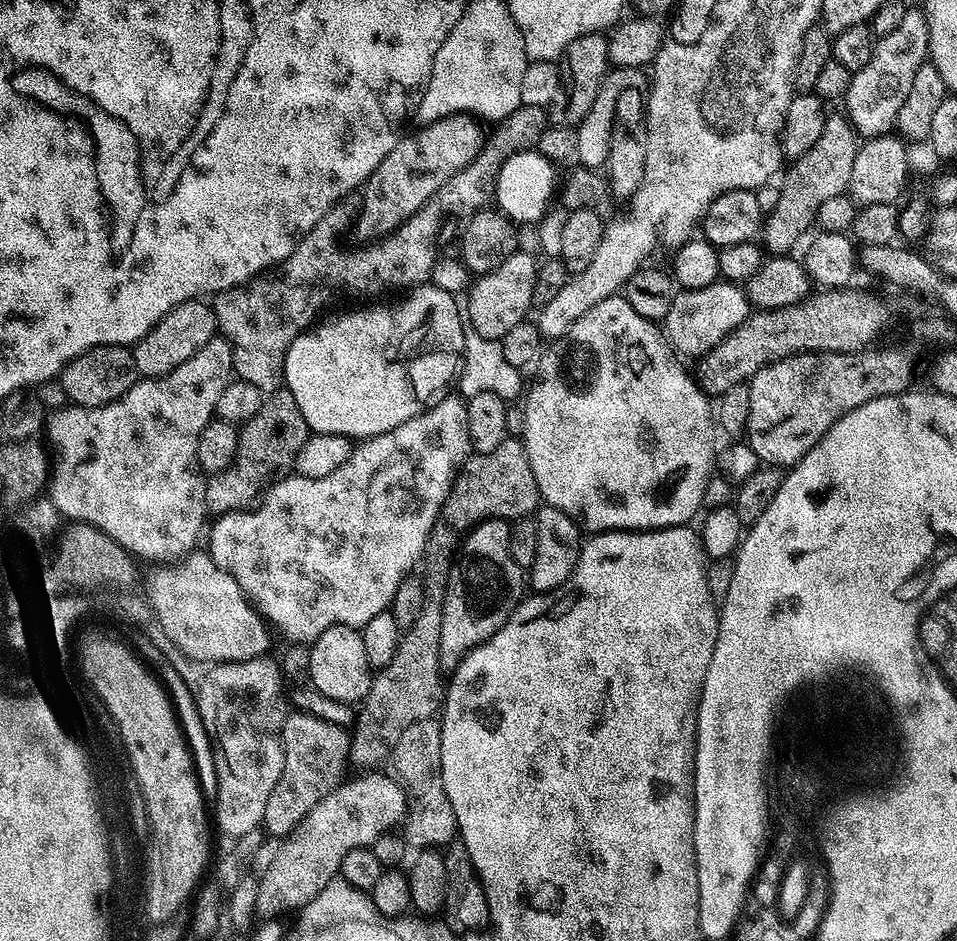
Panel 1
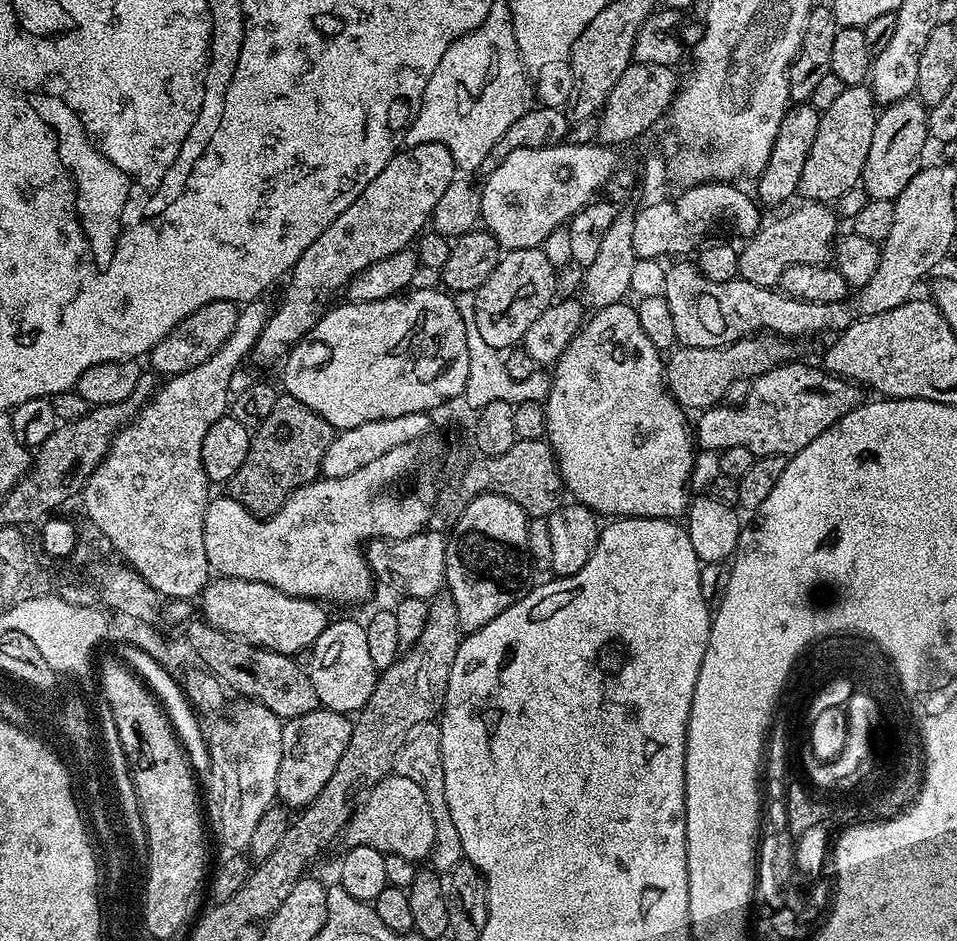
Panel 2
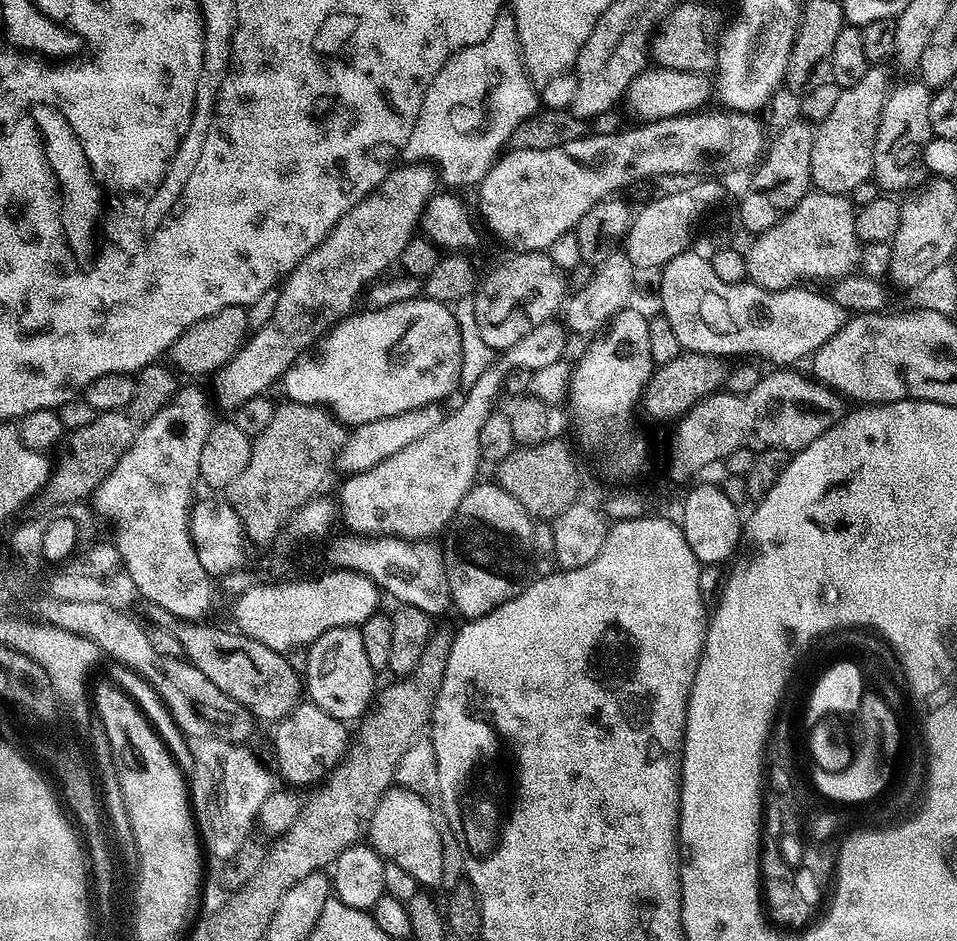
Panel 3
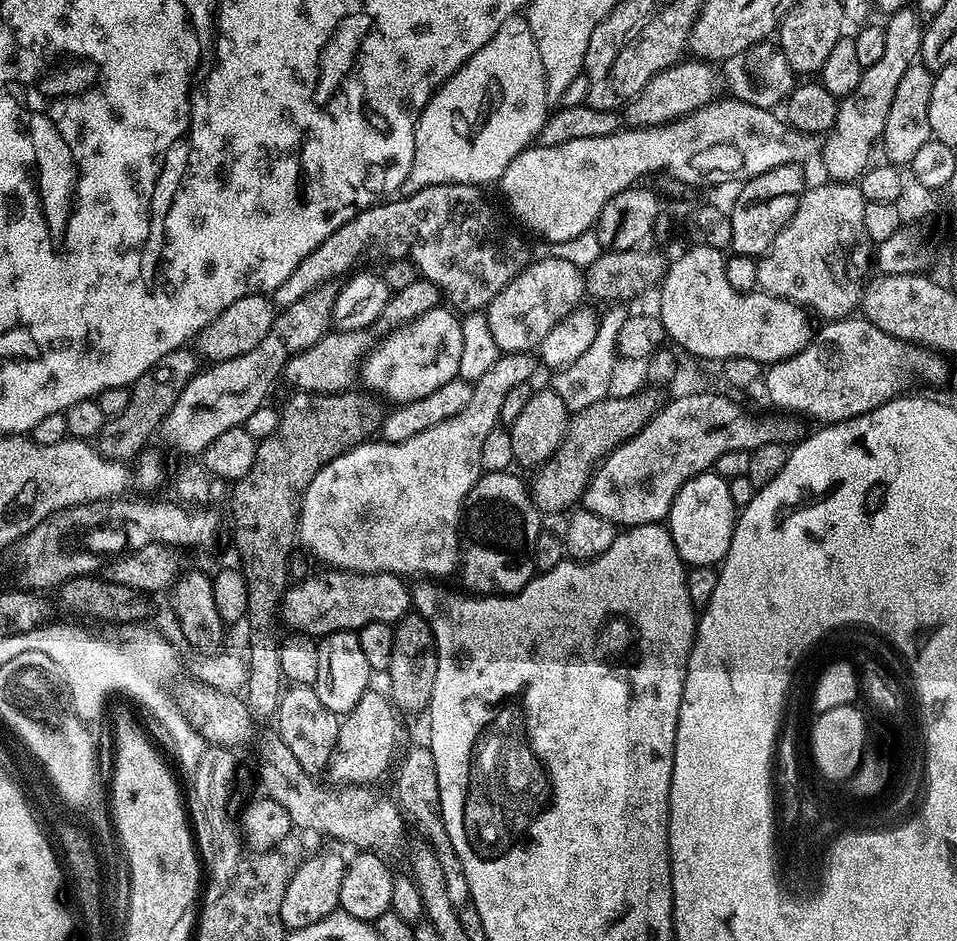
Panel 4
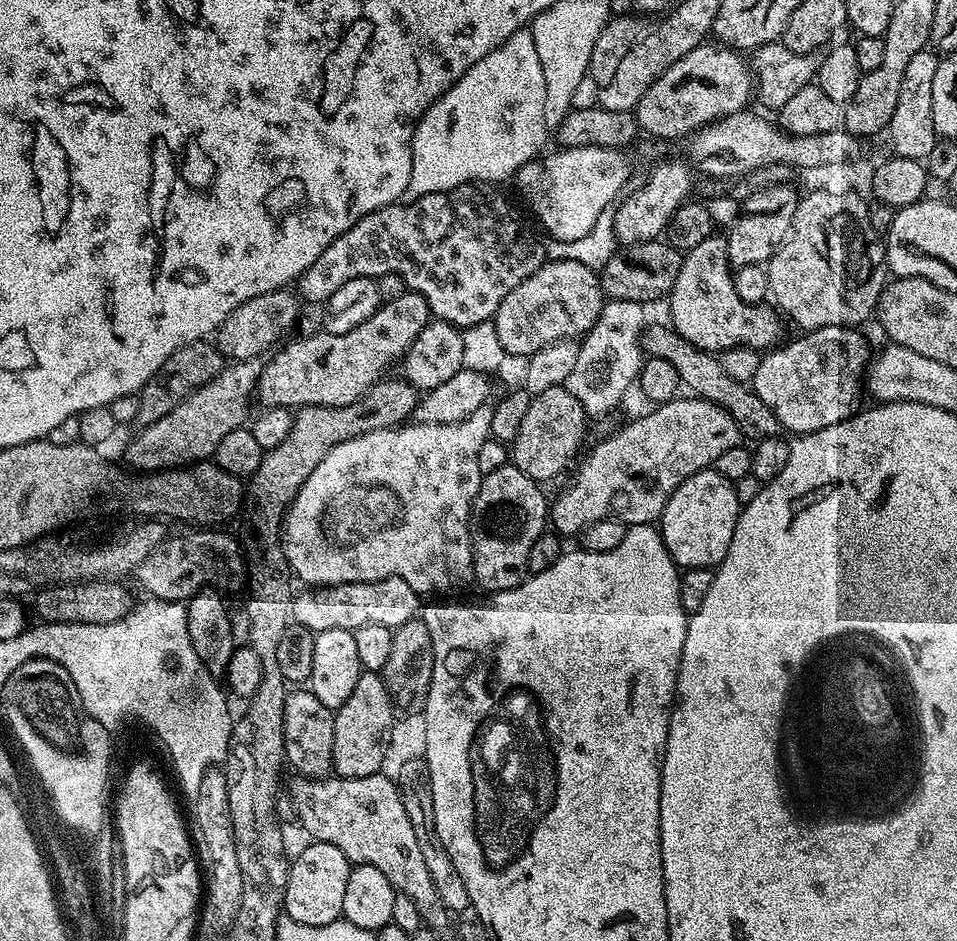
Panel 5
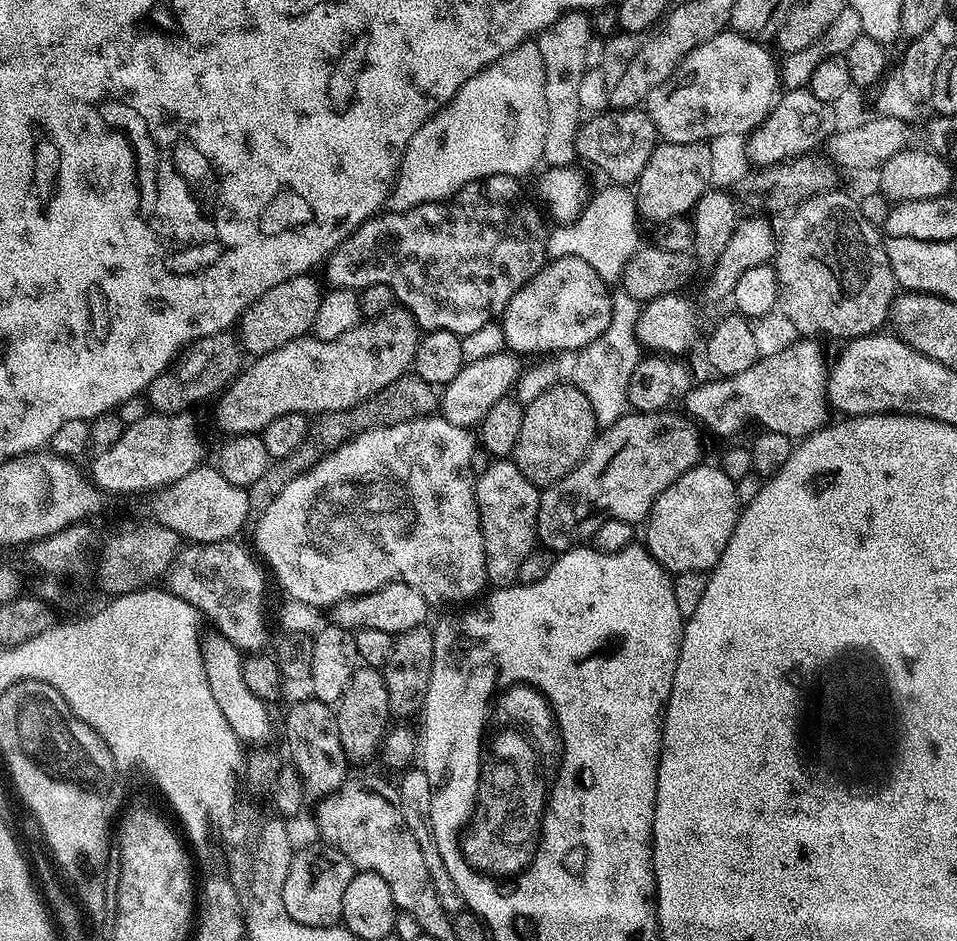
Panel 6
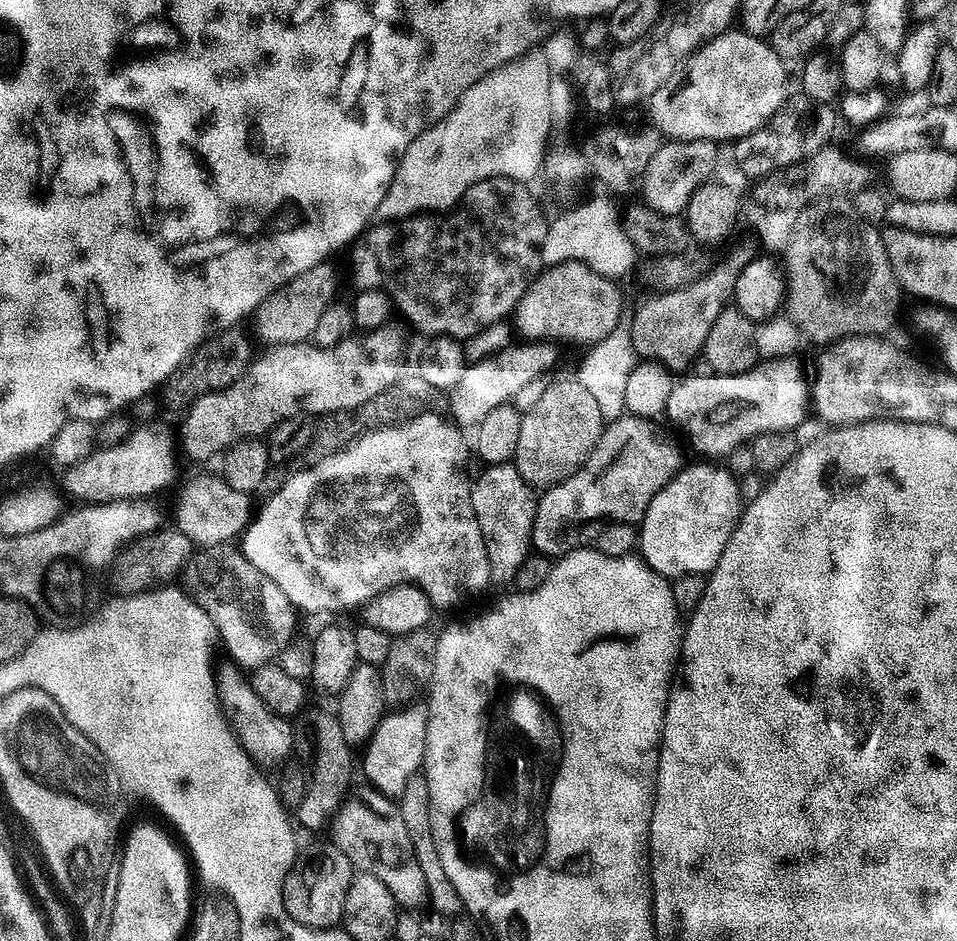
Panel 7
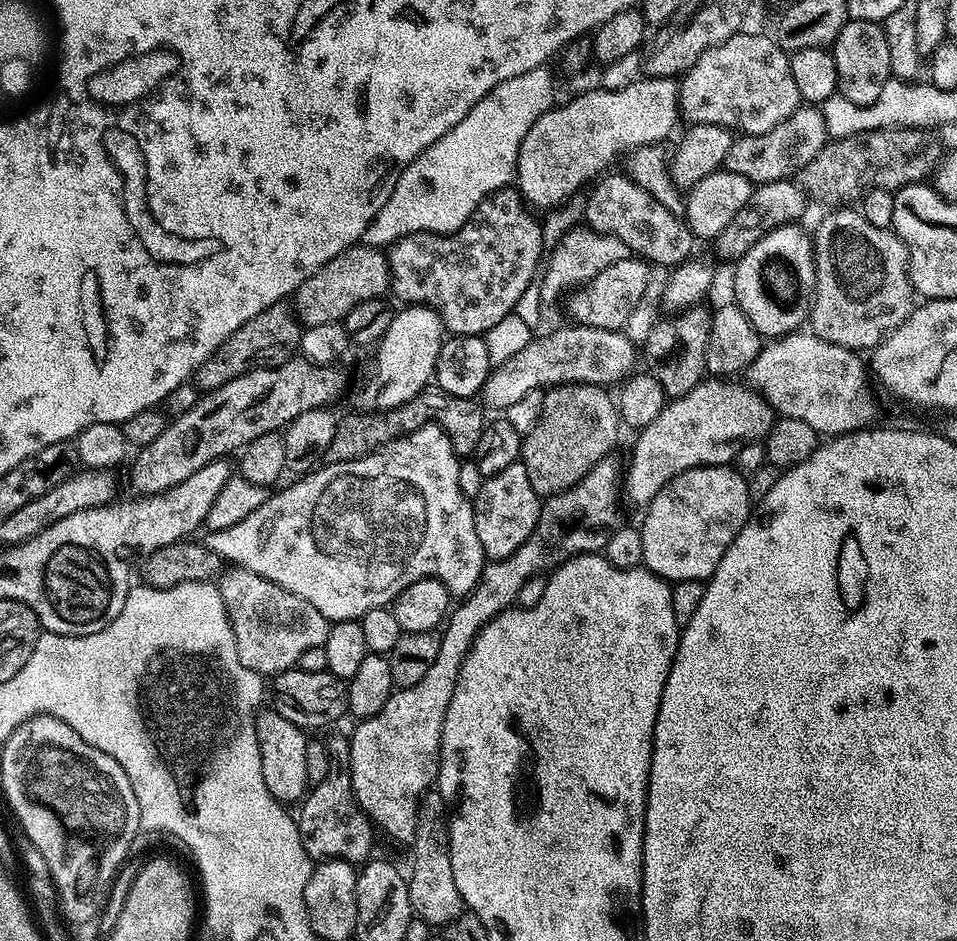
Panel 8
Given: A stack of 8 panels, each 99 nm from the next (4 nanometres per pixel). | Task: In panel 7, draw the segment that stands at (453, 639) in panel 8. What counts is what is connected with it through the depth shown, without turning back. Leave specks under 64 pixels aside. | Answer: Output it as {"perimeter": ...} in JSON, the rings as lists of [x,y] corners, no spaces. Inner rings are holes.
{"perimeter":[[[627,414],[619,416],[617,420],[607,421],[604,433],[598,438],[584,467],[579,468],[570,478],[558,482],[553,488],[543,489],[539,493],[532,527],[532,546],[539,555],[559,558],[568,552],[577,552],[579,548],[589,547],[594,540],[592,523],[595,520],[639,525],[654,494],[658,494],[662,486],[669,484],[682,467],[679,452],[656,437],[656,426],[651,420]],[[412,702],[403,710],[392,710],[385,714],[380,725],[363,745],[364,776],[382,795],[399,798],[413,776],[421,771],[426,750],[427,726],[428,713],[425,705]]]}

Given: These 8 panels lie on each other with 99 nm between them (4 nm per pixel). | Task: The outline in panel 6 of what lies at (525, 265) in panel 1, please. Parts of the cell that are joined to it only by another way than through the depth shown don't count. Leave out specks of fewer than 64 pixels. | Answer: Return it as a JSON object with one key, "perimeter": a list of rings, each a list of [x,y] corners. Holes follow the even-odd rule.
{"perimeter":[[[573,256],[549,259],[504,308],[504,342],[516,354],[575,353],[603,334],[610,324],[611,313],[612,292],[594,266]]]}

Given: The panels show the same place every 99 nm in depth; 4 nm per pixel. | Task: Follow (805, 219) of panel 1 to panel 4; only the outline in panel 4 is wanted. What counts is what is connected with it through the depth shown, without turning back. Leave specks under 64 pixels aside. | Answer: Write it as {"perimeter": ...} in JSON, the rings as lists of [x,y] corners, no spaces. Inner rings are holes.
{"perimeter":[[[912,6],[899,8],[897,12],[891,13],[887,20],[888,24],[883,25],[886,47],[881,60],[864,69],[862,82],[858,82],[854,91],[840,100],[838,118],[823,137],[824,172],[829,181],[856,182],[868,171],[873,163],[872,144],[881,143],[886,114],[890,114],[890,102],[894,102],[894,90],[898,90],[902,74],[906,74],[908,67],[919,57],[925,29],[921,13]]]}

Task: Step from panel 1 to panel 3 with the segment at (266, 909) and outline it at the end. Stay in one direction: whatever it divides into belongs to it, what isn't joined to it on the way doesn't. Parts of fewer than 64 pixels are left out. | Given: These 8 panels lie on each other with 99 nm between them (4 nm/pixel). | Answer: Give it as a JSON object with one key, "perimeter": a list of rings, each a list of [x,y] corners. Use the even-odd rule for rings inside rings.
{"perimeter":[[[399,786],[389,788],[387,794],[381,798],[372,815],[372,823],[366,829],[367,839],[371,847],[375,848],[385,861],[393,860],[402,866],[402,870],[408,871],[412,877],[420,883],[421,889],[433,890],[440,888],[444,883],[444,871],[442,870],[442,837],[438,834],[436,825],[437,813],[414,790],[406,790]]]}

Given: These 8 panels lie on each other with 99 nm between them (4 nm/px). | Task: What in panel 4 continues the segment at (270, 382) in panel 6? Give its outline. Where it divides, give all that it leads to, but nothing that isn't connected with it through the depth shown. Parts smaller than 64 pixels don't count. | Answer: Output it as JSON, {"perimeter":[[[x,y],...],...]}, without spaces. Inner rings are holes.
{"perimeter":[[[420,278],[405,289],[393,291],[386,310],[382,310],[373,327],[349,332],[329,331],[314,347],[292,357],[283,370],[283,379],[288,379],[293,384],[293,389],[302,392],[343,392],[351,389],[352,378],[354,380],[358,374],[358,365],[377,341],[387,336],[393,328],[408,324],[415,316],[426,314],[426,310],[434,310],[441,307],[441,304],[440,288],[434,282]]]}

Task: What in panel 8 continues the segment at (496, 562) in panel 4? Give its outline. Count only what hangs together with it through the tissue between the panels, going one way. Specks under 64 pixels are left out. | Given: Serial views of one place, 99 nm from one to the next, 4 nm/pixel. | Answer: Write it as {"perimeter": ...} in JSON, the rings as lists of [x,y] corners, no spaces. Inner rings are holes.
{"perimeter":[[[517,462],[506,466],[497,476],[489,476],[483,481],[480,491],[472,500],[474,514],[474,530],[478,534],[478,542],[482,542],[482,550],[488,560],[508,560],[530,538],[534,526],[538,522],[538,514],[542,497],[530,486],[530,478],[526,478],[526,466]]]}

